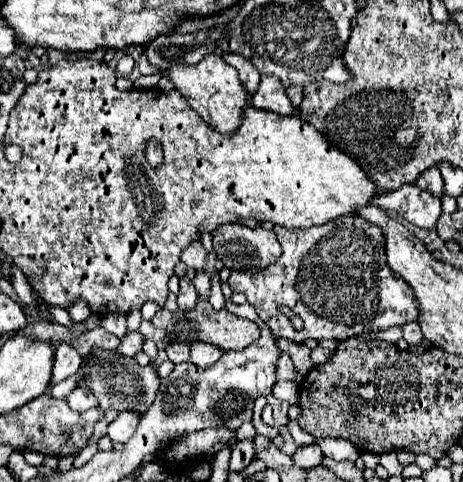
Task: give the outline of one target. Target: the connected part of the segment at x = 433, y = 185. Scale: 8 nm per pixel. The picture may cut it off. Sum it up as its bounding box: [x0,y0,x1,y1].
[414,167,444,195]

